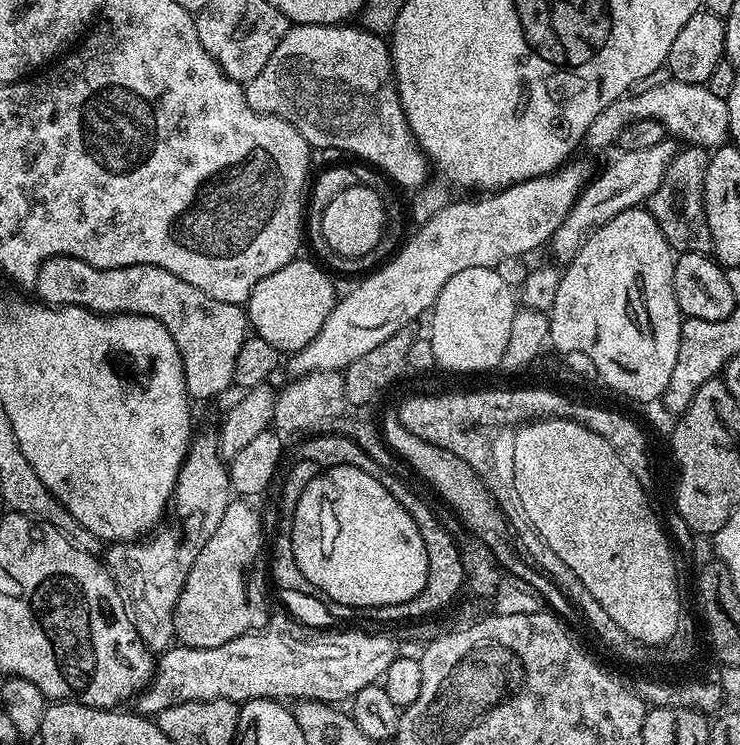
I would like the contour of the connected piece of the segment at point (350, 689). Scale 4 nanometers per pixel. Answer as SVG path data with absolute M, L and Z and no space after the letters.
M273 615L259 632L226 642L226 646L213 648L186 648L169 646L159 653L154 664L152 679L135 697L135 711L141 716L155 718L170 706L191 700L280 700L293 696L293 701L318 700L321 704L339 705L339 700L351 701L366 686L377 683L398 655L397 641L388 636L375 636L372 632L323 632L308 624L299 624L288 616Z

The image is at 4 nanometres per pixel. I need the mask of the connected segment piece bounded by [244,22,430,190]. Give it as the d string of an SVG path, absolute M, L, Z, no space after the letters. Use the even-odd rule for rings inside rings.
M292 24L288 33L274 46L270 62L262 66L258 78L248 81L244 93L250 106L261 116L277 116L294 126L313 149L337 148L361 156L365 165L384 173L393 185L404 188L425 187L430 176L430 161L416 145L406 114L402 110L396 73L392 70L390 44L385 37L368 32L363 26L343 24Z

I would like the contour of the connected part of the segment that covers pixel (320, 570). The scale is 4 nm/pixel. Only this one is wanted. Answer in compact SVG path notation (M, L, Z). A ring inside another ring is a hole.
M349 464L317 471L315 478L306 486L306 490L302 490L302 498L298 498L298 506L294 510L292 549L298 570L302 570L302 574L306 574L306 578L311 584L318 586L321 597L357 610L390 606L391 604L405 604L413 600L426 586L426 578L428 577L426 546L422 542L422 534L418 530L418 526L414 526L414 518L410 518L410 514L400 505L398 498L394 498L394 494L390 494L390 490L386 490L386 486L382 486L382 482L370 478L370 474L366 474L366 470L358 470Z

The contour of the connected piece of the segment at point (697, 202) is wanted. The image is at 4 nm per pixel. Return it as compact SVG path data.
M684 146L677 151L662 178L662 186L654 190L646 205L649 214L658 222L666 242L677 253L712 251L712 235L706 222L704 209L704 179L708 165L709 149L699 146Z

